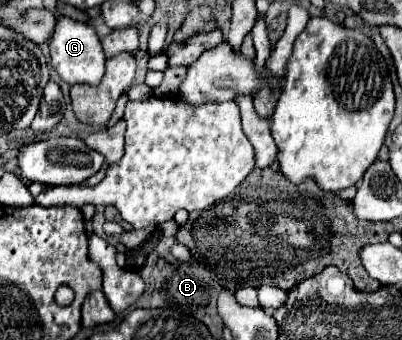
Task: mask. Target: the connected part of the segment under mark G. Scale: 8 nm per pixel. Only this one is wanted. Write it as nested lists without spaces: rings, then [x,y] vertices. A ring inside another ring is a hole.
[[[61,16],[49,40],[49,54],[51,54],[53,68],[69,86],[75,86],[75,84],[97,86],[105,74],[105,54],[95,30],[89,24]]]

